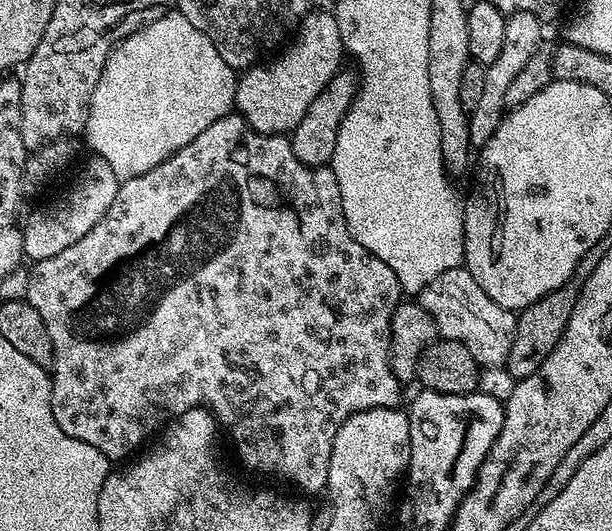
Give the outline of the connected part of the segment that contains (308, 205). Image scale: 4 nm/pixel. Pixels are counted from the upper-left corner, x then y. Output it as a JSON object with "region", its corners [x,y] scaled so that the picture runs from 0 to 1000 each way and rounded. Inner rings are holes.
{"region":[[[391,215],[358,222],[345,230],[345,237],[338,237],[338,245],[325,252],[325,260],[306,267],[306,275],[260,305],[260,313],[240,320],[240,328],[199,337],[191,348],[181,395],[175,395],[175,403],[168,403],[168,411],[162,411],[162,418],[155,418],[155,426],[149,426],[142,441],[149,441],[149,435],[152,441],[266,441],[227,463],[214,478],[204,478],[181,493],[152,527],[145,557],[113,591],[106,584],[109,576],[93,576],[96,527],[83,524],[90,516],[90,505],[83,505],[80,516],[74,495],[62,490],[52,499],[54,507],[46,507],[39,563],[46,565],[51,576],[57,576],[57,584],[64,584],[64,599],[70,599],[77,612],[77,629],[83,629],[83,772],[90,780],[90,795],[96,795],[96,802],[105,814],[116,817],[116,825],[129,825],[129,832],[155,840],[155,847],[180,863],[204,859],[209,851],[221,849],[250,812],[255,815],[278,791],[312,768],[340,763],[355,785],[356,800],[374,795],[374,806],[387,806],[384,817],[404,817],[391,825],[400,825],[407,832],[397,832],[391,840],[407,840],[407,847],[399,849],[420,855],[420,893],[428,898],[461,896],[469,910],[480,911],[498,927],[529,928],[538,910],[538,872],[541,847],[547,840],[547,817],[554,802],[560,802],[564,789],[601,768],[645,768],[657,759],[654,753],[658,723],[645,712],[636,680],[636,608],[642,586],[658,565],[655,527],[645,524],[645,508],[639,508],[632,493],[619,493],[619,486],[587,463],[587,456],[574,441],[567,411],[560,403],[560,380],[554,373],[554,343],[547,343],[542,315],[510,316],[489,305],[489,298],[482,298],[482,282],[471,254],[438,256],[418,249]],[[449,798],[459,798],[456,810],[462,814],[456,821],[456,851],[453,836],[446,836],[443,829],[443,817],[436,817]]]}

